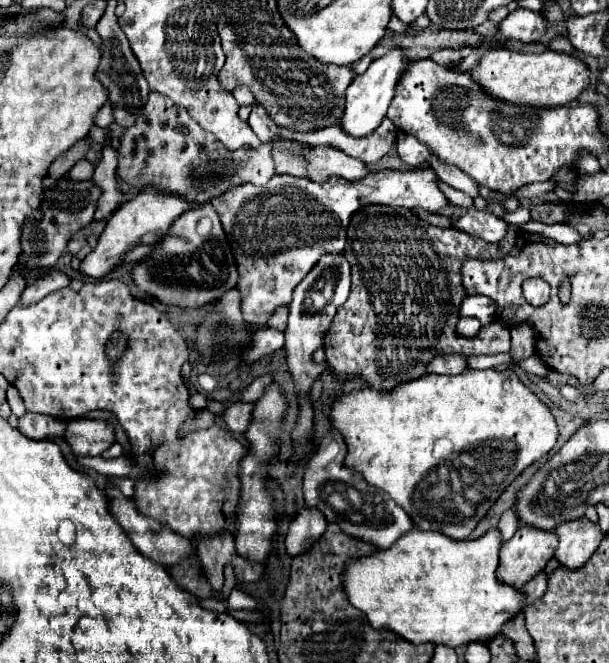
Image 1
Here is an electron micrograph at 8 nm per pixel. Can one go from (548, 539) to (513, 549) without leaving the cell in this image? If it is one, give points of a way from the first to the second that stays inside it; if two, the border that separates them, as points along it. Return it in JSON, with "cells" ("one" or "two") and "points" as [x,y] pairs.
{"cells":"one","points":[[530,542]]}

